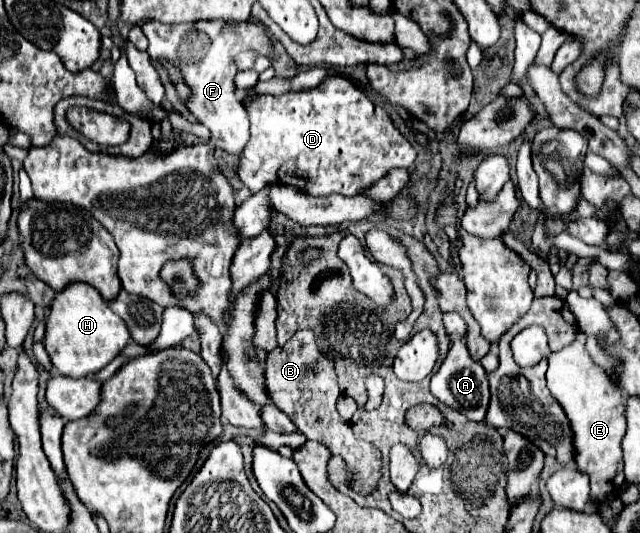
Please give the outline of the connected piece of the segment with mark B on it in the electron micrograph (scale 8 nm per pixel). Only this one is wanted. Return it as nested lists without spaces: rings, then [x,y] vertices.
[[[299,330],[287,342],[287,346],[269,352],[265,380],[271,402],[293,420],[301,434],[305,434],[309,440],[323,442],[331,450],[331,454],[341,456],[347,462],[349,470],[359,472],[357,480],[351,484],[353,490],[357,494],[373,492],[381,478],[381,454],[369,442],[355,438],[351,426],[339,416],[335,408],[335,402],[341,394],[337,386],[337,374],[331,358],[327,358],[327,354],[317,346],[317,338],[311,330]]]

